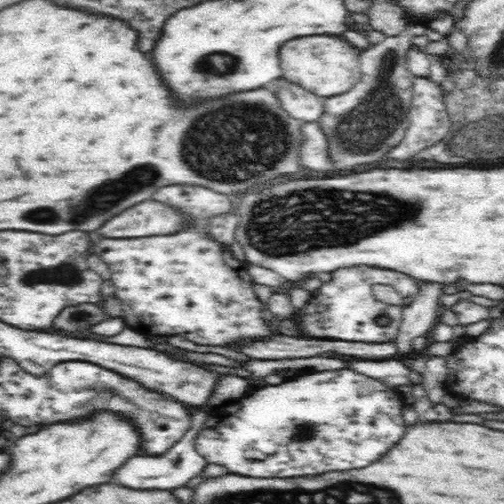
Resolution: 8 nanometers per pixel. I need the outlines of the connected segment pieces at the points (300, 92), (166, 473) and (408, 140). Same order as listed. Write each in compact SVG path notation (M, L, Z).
M283 76L274 79L274 88L270 90L273 90L278 100L281 100L282 110L296 120L314 123L323 113L323 98L286 80Z
M200 410L194 411L190 417L190 428L185 432L180 440L176 441L168 452L162 453L160 456L145 456L136 454L128 459L125 464L120 466L116 474L116 484L124 484L128 488L136 490L166 490L168 488L178 488L184 486L186 480L198 476L197 474L206 466L204 459L195 451L193 440L195 434L203 427L203 422L207 418L207 412Z
M414 75L413 80L413 101L409 110L410 124L405 130L404 138L398 143L398 146L392 147L390 151L390 158L396 160L406 160L410 156L416 156L420 150L434 146L436 142L440 142L448 134L452 122L449 121L449 113L446 112L446 104L443 98L440 98L440 88L432 82L428 82L426 77L419 77Z

